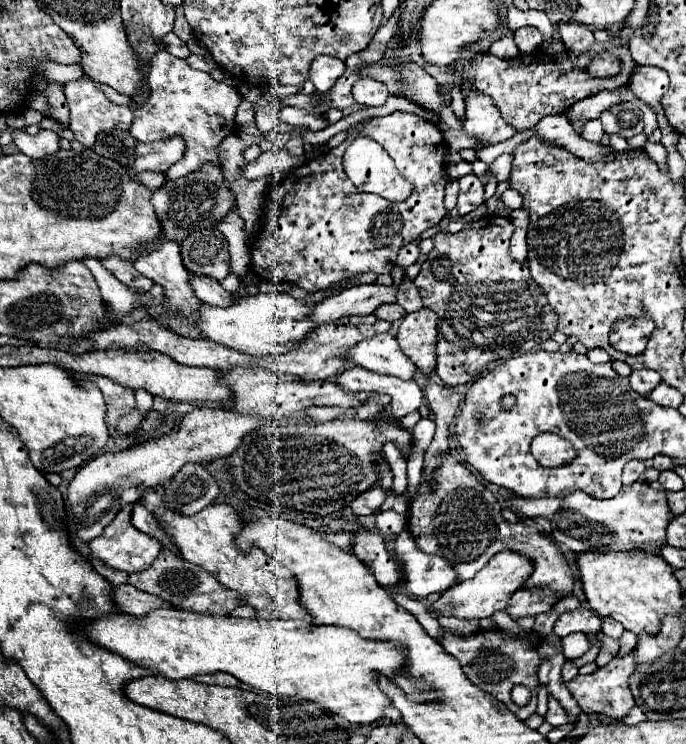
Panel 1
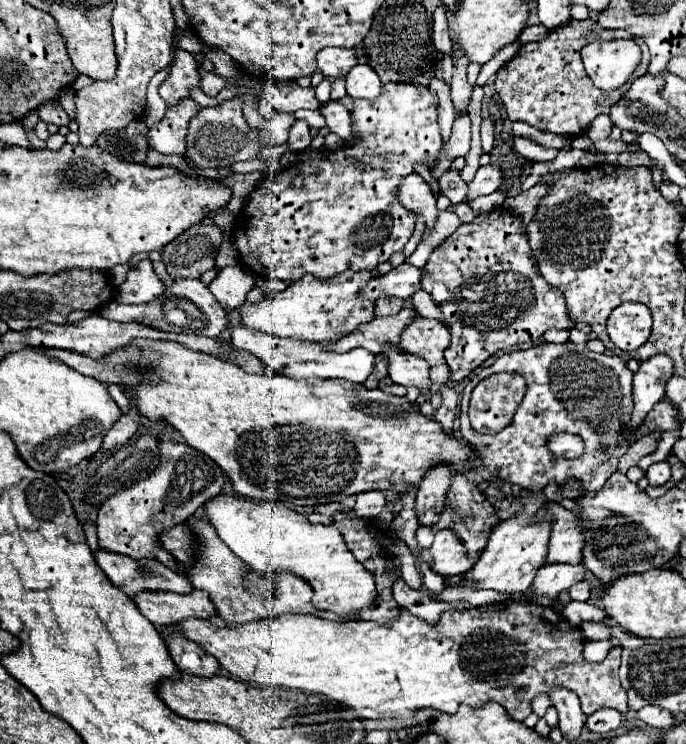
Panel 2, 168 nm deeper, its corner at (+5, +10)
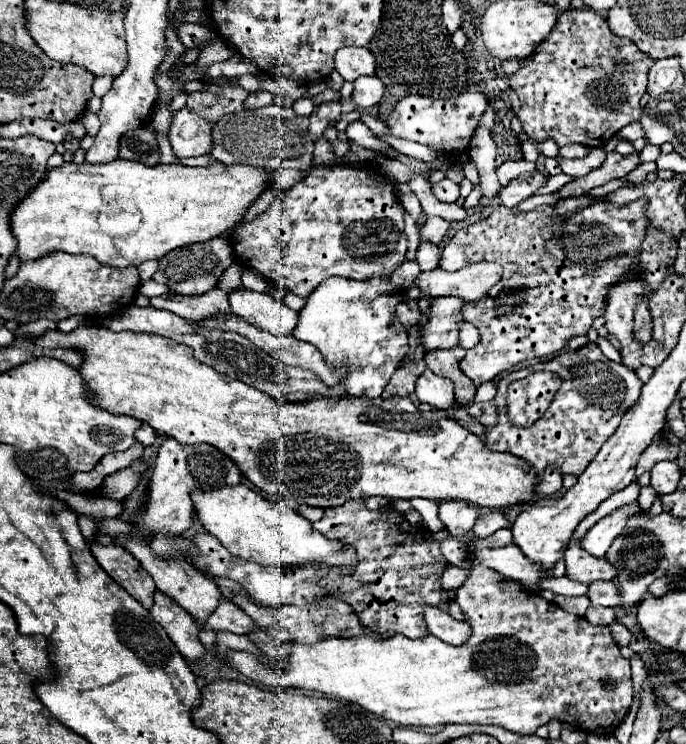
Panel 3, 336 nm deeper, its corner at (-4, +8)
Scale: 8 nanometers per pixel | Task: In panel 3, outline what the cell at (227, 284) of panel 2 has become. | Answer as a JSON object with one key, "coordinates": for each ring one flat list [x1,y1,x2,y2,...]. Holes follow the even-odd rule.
{"coordinates":[[247,289,233,291,229,295,229,303,235,315,271,335,289,337,297,327,299,311,293,311,285,303,277,303,265,293,255,293]]}

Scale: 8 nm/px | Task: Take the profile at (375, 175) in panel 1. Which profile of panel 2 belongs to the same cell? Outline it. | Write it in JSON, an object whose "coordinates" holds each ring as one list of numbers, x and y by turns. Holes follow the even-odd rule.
{"coordinates":[[410,173,410,175,402,177,402,181,396,189,396,197,410,213,424,219,424,235,422,237,430,235,436,225,436,217,438,217,436,197,434,197,430,185,418,173]]}

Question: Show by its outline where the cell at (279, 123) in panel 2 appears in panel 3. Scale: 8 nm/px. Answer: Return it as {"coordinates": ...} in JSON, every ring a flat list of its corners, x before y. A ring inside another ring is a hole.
{"coordinates":[[301,97,301,99,297,99,293,103,293,109,295,109,297,115,311,115,313,109,315,109,315,105,313,105,313,101,309,97]]}

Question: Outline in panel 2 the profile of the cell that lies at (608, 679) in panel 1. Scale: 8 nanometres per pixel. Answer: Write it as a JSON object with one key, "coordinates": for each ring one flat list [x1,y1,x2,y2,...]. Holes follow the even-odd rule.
{"coordinates":[[502,601,502,603,488,603,488,605,480,605,480,607,474,607,470,603,458,603,458,605,450,605,448,611,442,613,440,621,436,625,430,625,426,623,424,619,412,615,410,611,406,609,400,609,398,617,388,621,388,623,376,623,376,621,330,621,330,619,320,619,316,615,278,615,278,617,272,617,272,619,262,619,262,621,250,621,250,623,244,623,244,625,236,625,236,627,216,627,210,619,196,619,196,617,188,617,188,619,182,619,178,623,172,625,174,631,182,633,182,637,186,637,188,641,194,641,196,645,202,645,202,649,210,655,214,655,220,665,234,677,246,681,246,683,258,683,259,686,263,687,280,687,285,689,300,689,300,691,306,691,306,693,316,693,316,695,326,695,328,699,332,701,338,701,354,711,358,711,362,715,362,719,388,719,388,717,402,717,402,719,408,719,412,717,418,709,422,707,432,707,432,709,440,709,444,713,456,713,458,711,458,705,460,703,466,703,470,707,482,707,486,701,496,701,500,703,514,719,522,721,524,717,528,717,532,713,532,699,538,695,538,693,546,693,552,685,560,685,560,687,568,687,570,691,574,691,578,697,580,697,580,703,582,703,582,711,586,715,592,715,594,711,602,709,602,707,614,707,618,709,620,713,626,713,628,711,628,701,626,701,626,691,624,687,620,685,620,679,618,679,618,667,621,664,622,647,615,647,611,649,606,656,605,660,601,663,588,663,584,661,582,657,582,643,584,643,584,637,580,633,580,629,576,625,568,625,568,621,558,613,554,611,552,607,546,607,542,609,540,605,532,605,532,603,514,603,514,601],[518,687,524,687,526,689,526,695,522,701,516,699,516,689]]}

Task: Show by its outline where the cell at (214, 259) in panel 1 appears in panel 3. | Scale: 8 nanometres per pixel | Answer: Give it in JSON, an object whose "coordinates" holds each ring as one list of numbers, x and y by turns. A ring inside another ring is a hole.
{"coordinates":[[215,237,205,243,195,243,195,245,187,245,183,249,173,249,165,257,161,257,159,269,153,275,153,279,157,283,167,285,169,291,177,293,177,295,203,295,217,285,219,277,231,263,233,263,231,243,227,243,227,239,223,239,223,237]]}

